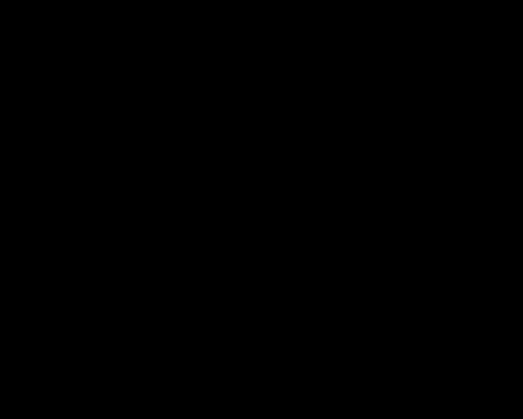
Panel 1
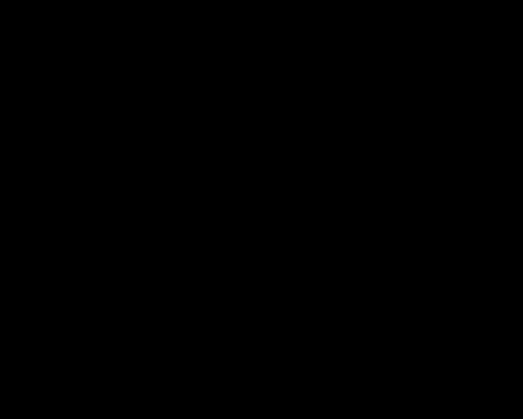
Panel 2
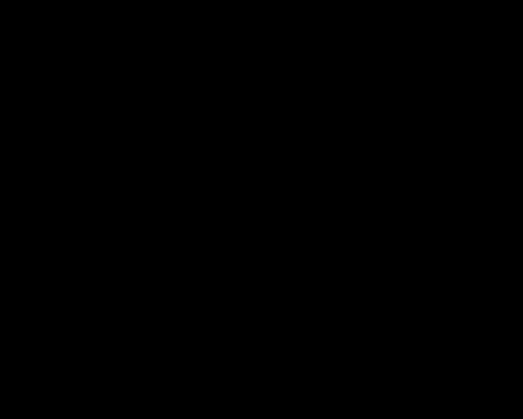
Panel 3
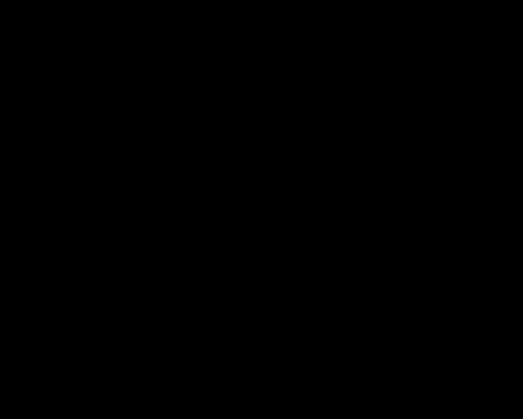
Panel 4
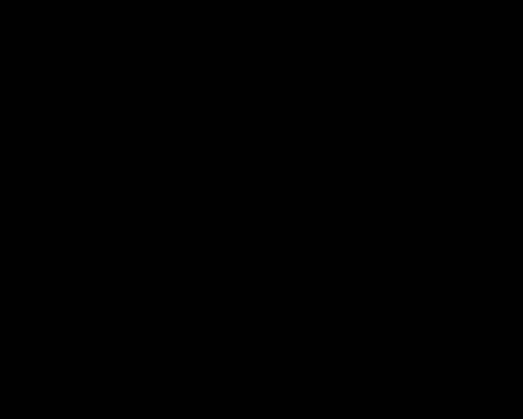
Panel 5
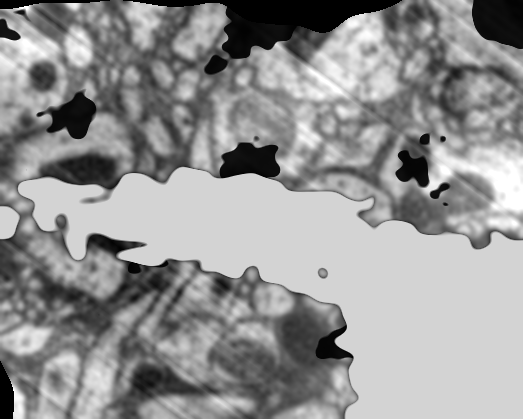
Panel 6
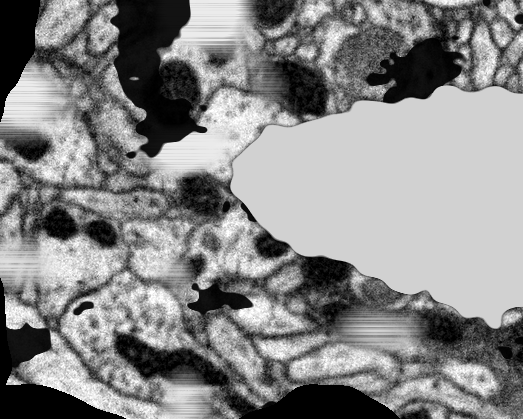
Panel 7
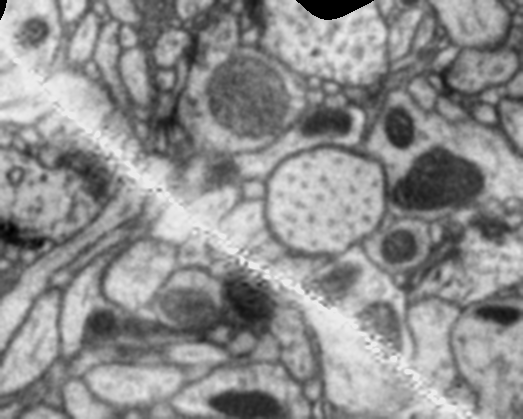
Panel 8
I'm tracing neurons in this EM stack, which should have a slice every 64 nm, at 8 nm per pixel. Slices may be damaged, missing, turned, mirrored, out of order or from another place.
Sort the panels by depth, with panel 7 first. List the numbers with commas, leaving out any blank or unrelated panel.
7, 8, 6

